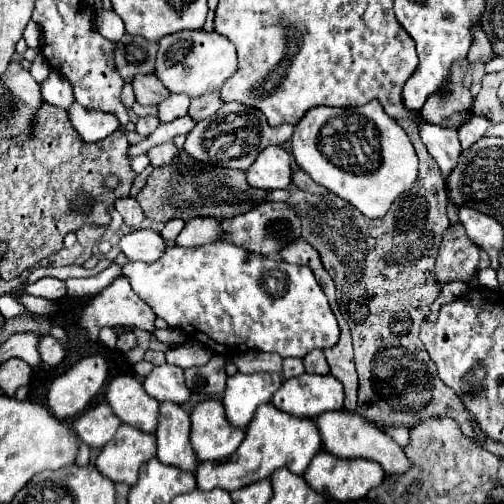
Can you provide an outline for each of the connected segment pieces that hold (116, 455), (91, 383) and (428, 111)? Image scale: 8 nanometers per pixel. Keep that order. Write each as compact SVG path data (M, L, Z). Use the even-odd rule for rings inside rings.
M121 424L117 434L95 460L97 470L113 482L137 484L139 468L157 454L157 440L129 424Z
M103 356L81 358L51 382L47 390L47 406L57 418L77 416L99 394L108 378L109 364Z
M467 60L453 66L449 88L429 96L429 100L425 102L425 108L421 108L423 120L445 126L445 128L461 128L469 120L473 98L469 90L461 86L465 68L467 68Z

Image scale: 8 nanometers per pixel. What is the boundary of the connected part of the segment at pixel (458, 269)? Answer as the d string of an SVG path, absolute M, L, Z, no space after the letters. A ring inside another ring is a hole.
M451 224L445 230L445 236L437 254L437 280L441 284L461 280L467 282L471 274L477 270L479 248L469 242L461 224Z

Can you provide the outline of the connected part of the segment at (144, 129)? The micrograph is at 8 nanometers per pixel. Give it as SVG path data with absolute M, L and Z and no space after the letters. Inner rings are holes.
M145 116L145 118L139 118L139 120L137 120L137 130L135 130L135 132L145 138L145 136L149 136L157 126L159 126L159 118L155 118L155 116Z

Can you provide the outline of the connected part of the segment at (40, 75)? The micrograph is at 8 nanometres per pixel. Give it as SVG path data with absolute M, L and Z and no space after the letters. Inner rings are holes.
M35 60L33 66L31 66L31 76L33 76L37 82L47 80L47 76L49 76L49 64L47 64L45 60Z

